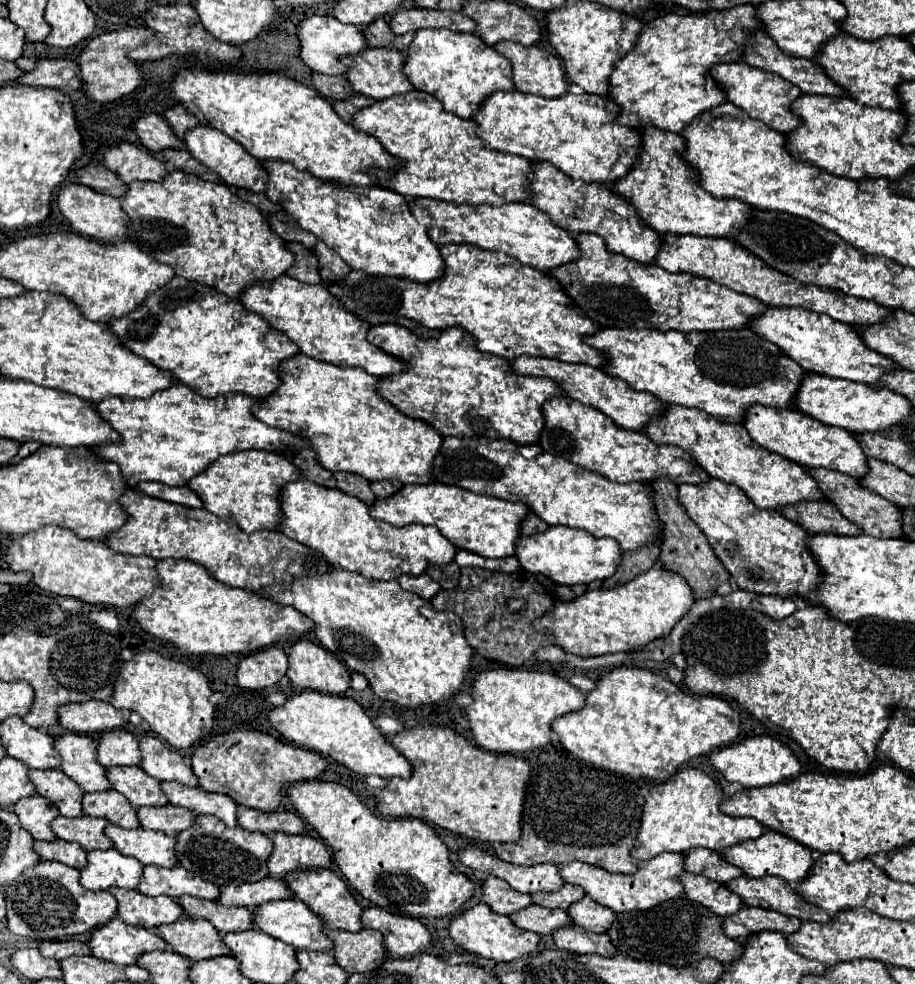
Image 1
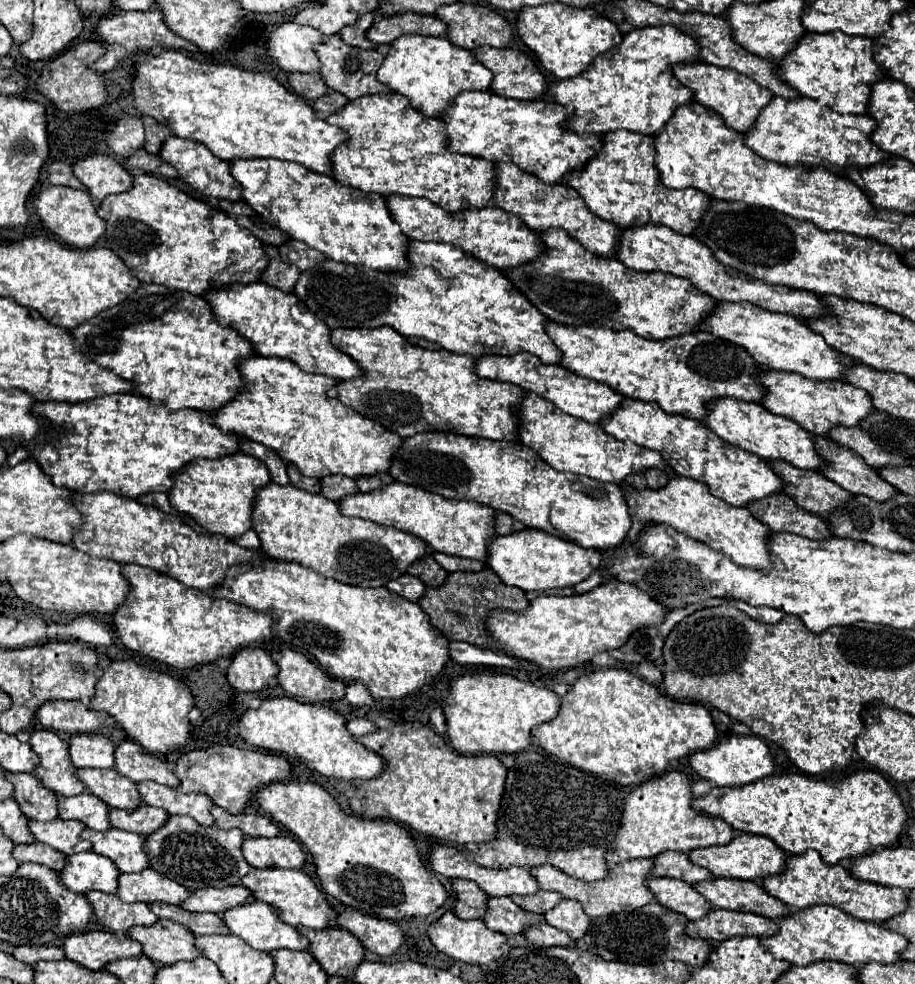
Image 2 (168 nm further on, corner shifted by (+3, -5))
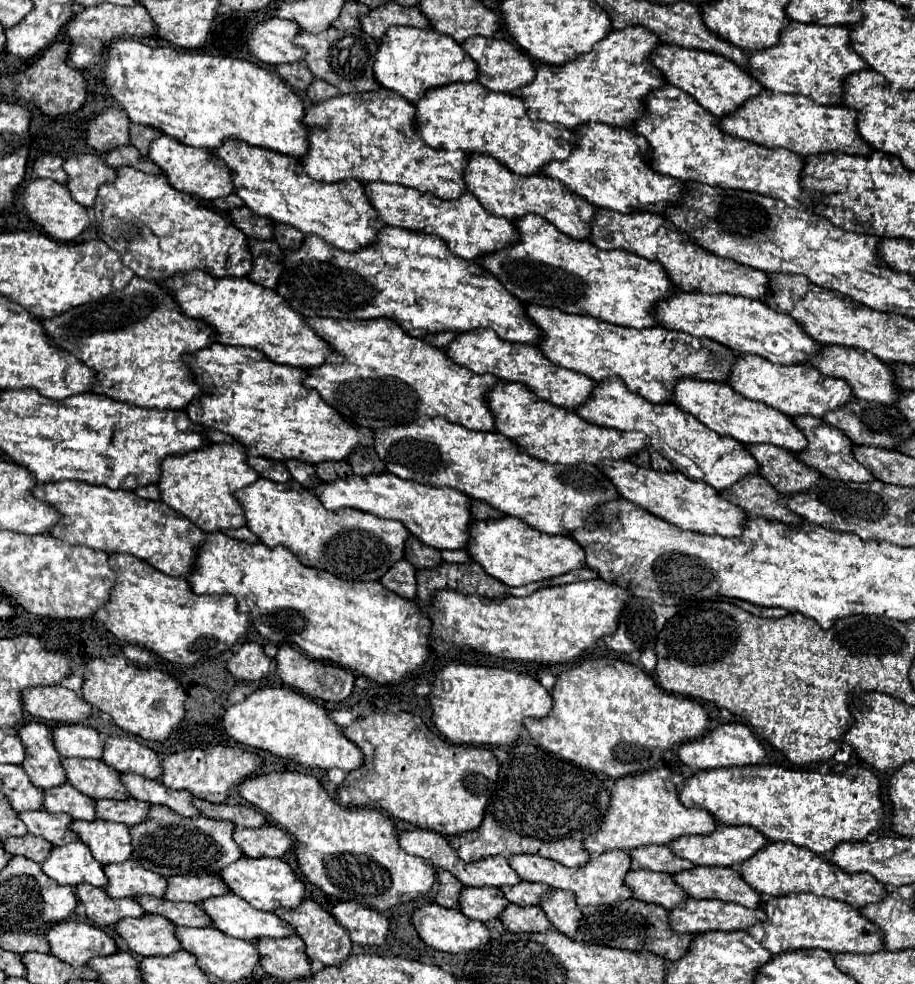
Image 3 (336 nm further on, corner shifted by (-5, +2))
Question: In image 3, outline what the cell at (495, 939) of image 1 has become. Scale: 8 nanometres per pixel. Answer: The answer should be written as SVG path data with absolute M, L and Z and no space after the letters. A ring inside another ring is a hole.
M426 904L414 912L414 926L420 938L434 950L442 952L472 952L490 942L490 930L484 922L464 916L458 908L444 908L440 904Z

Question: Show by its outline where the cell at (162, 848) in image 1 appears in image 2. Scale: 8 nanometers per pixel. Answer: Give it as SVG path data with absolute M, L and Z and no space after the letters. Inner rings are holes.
M92 829L82 831L82 839L92 843L92 851L114 861L118 871L136 873L148 867L148 857L142 849L144 837L120 829L108 829L96 833Z

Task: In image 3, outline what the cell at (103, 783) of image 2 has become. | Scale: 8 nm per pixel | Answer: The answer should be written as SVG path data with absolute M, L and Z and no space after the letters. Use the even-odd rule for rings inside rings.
M66 758L64 768L68 774L68 782L92 798L114 798L114 800L130 798L128 790L120 780L122 774L104 764L104 760Z

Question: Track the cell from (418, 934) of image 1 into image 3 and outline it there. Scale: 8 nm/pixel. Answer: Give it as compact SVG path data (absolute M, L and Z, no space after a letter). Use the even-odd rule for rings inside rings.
M338 902L332 916L350 932L354 944L382 946L390 932L390 922L378 910L366 908L356 902Z

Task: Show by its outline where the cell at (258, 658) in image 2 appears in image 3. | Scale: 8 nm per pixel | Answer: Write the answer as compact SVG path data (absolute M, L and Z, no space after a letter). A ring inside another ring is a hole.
M244 642L240 650L228 660L228 670L236 680L252 682L268 676L272 658L264 654L264 648L258 642Z

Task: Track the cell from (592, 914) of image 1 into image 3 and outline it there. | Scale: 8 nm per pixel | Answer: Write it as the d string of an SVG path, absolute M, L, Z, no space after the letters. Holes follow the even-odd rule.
M552 890L548 896L544 896L544 900L540 900L540 908L546 912L548 920L558 932L574 938L582 920L582 910L576 904L574 892Z

